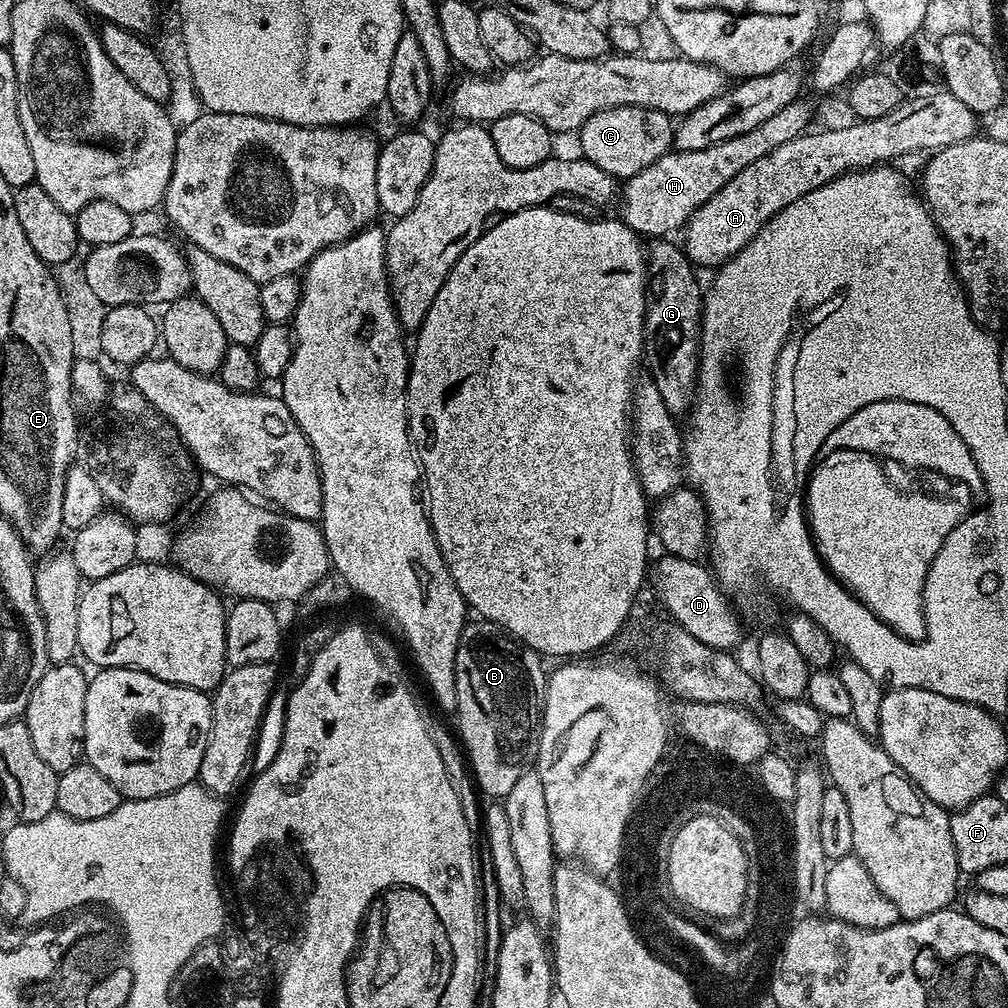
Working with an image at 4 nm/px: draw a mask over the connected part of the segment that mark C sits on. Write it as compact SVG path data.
M618 106L595 112L578 129L579 136L583 159L594 162L594 166L606 170L606 174L615 176L617 181L625 182L673 147L674 120L665 112L653 108Z

